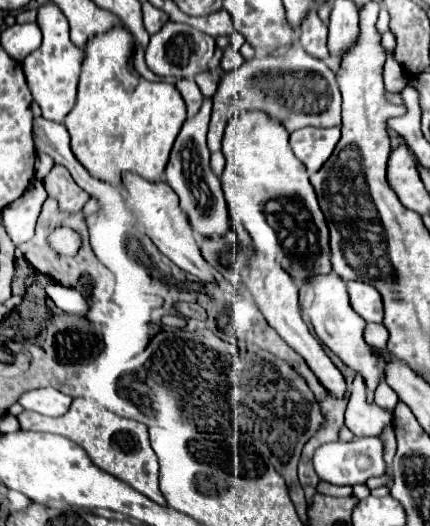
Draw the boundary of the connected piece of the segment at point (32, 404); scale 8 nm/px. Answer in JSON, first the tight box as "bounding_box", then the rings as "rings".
{"bounding_box":[19,388,71,416],"rings":[[[37,388],[25,392],[19,398],[19,404],[25,410],[33,410],[43,416],[63,416],[71,406],[71,398],[57,388]]]}

